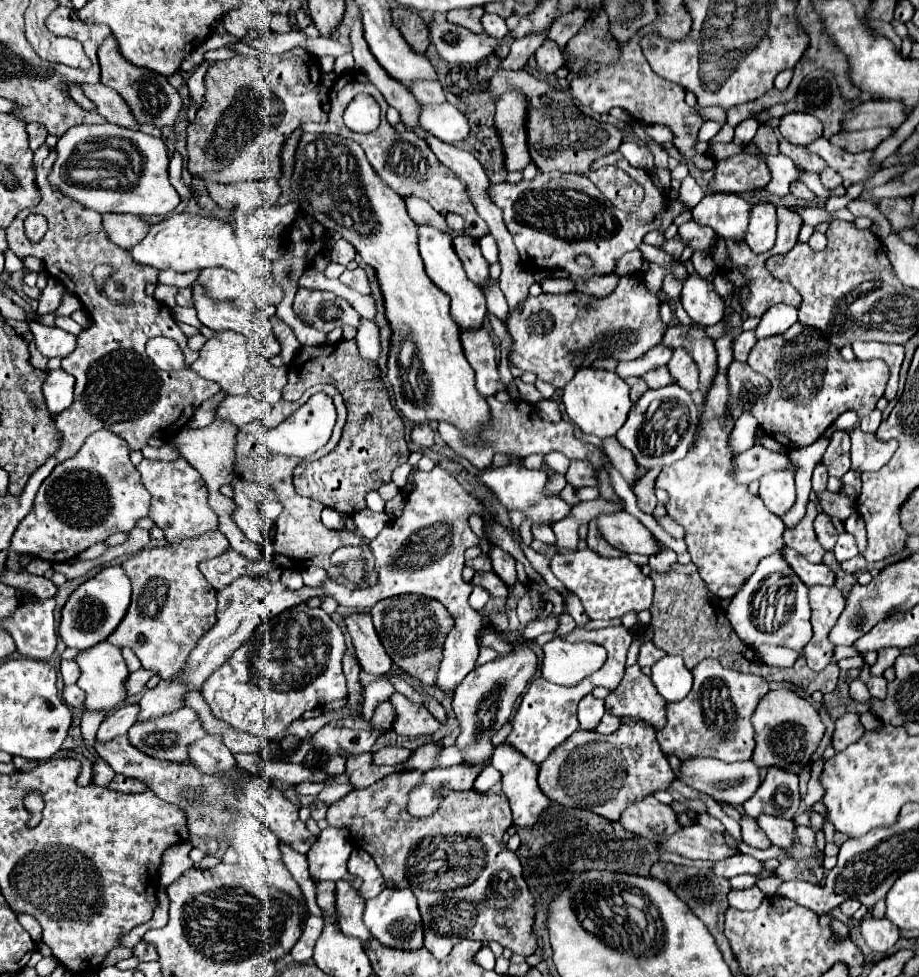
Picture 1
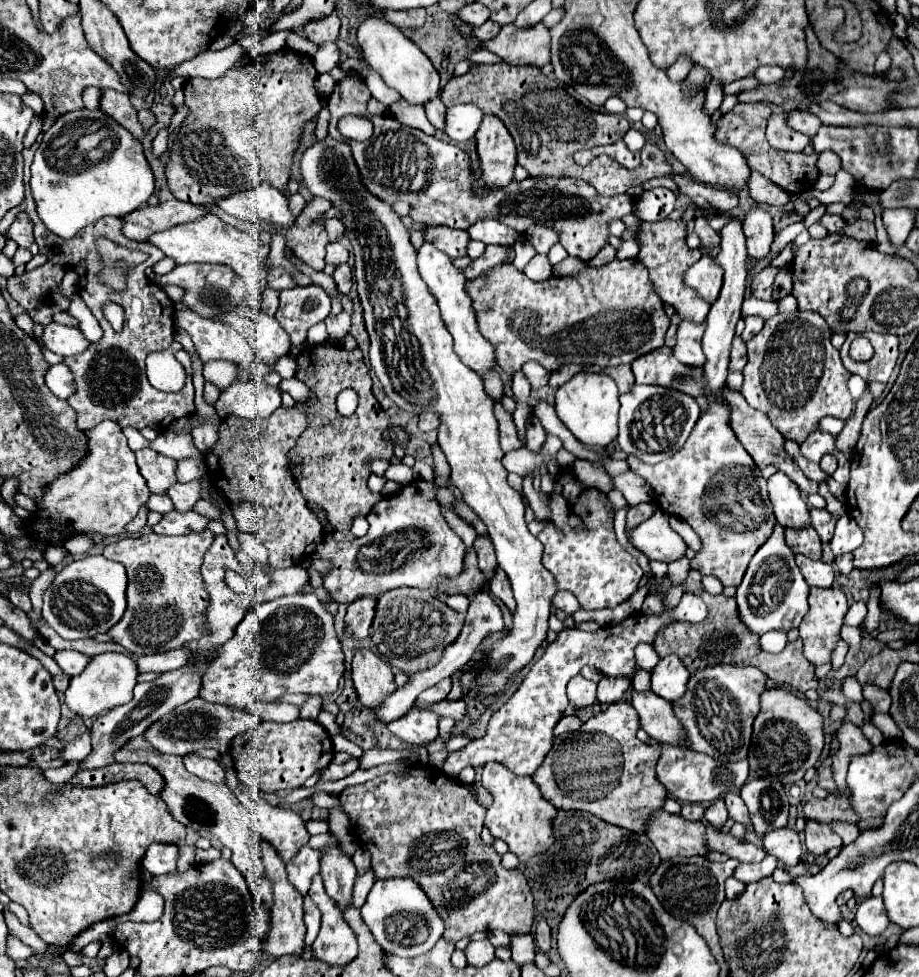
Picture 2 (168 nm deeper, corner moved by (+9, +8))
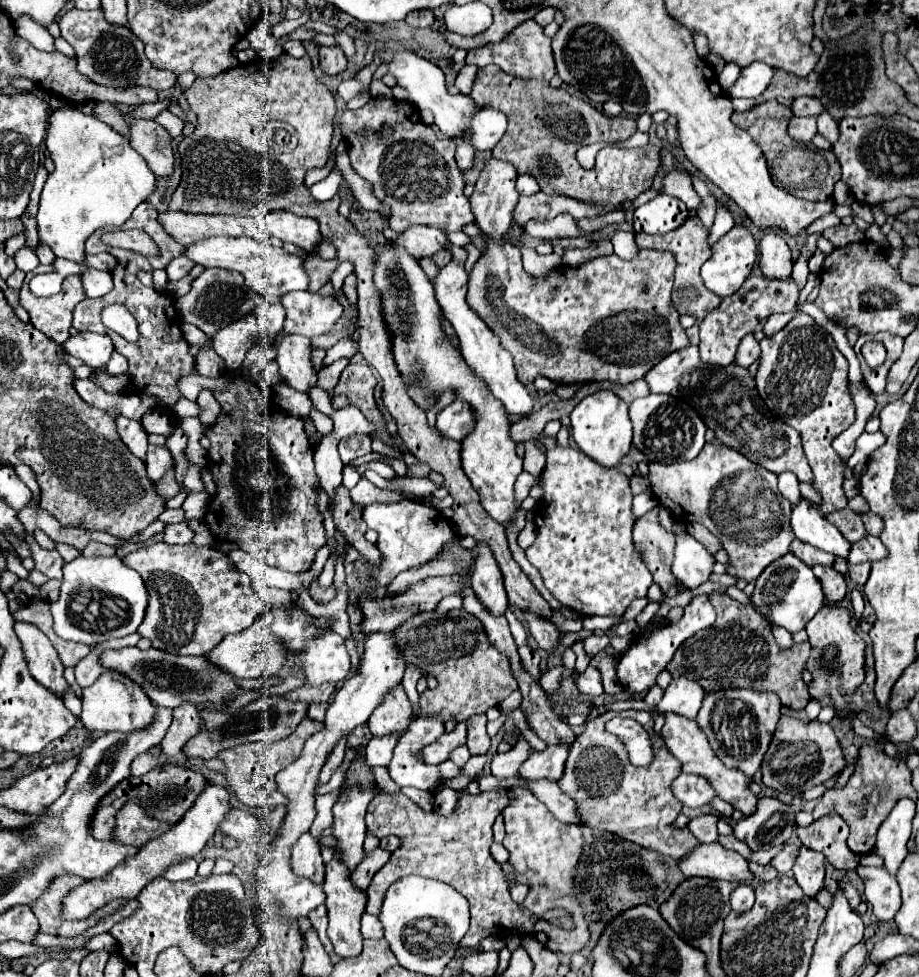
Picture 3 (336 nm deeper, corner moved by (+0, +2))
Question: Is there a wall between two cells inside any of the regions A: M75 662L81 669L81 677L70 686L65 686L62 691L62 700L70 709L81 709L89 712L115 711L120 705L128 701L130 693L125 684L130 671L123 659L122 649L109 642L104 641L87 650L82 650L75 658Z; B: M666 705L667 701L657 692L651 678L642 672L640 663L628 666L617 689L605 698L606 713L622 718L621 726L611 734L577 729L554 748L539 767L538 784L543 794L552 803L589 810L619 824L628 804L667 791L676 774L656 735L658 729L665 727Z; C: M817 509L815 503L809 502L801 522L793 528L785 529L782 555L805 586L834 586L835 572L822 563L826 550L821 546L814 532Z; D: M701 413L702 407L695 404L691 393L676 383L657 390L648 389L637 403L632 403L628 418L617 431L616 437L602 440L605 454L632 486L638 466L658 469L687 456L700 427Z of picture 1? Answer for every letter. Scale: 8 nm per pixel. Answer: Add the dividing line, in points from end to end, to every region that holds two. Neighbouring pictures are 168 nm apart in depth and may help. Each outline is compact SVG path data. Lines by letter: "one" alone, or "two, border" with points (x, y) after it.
A: two, border (76, 683), (84, 693), (82, 709)
B: two, border (623, 720), (626, 718), (637, 718), (648, 723), (656, 730)
C: two, border (784, 545), (786, 544), (795, 549), (811, 562), (821, 563)
D: two, border (616, 436), (631, 452), (638, 465)

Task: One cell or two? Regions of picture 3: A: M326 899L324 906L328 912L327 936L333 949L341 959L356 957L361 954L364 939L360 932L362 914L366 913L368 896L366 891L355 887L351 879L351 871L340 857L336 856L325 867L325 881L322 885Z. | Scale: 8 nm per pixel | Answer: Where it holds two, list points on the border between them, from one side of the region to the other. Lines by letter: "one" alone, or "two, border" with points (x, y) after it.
A: one

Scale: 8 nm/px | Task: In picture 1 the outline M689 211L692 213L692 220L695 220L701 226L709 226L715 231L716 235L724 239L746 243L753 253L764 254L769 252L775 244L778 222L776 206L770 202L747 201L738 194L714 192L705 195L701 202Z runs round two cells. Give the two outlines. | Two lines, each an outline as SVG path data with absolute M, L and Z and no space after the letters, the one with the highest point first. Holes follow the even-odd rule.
M711 193L705 195L693 209L692 220L709 226L716 235L745 243L749 225L749 215L755 200L744 200L741 195L730 193Z
M755 201L745 235L750 251L757 254L769 252L776 241L777 226L776 206L766 201Z

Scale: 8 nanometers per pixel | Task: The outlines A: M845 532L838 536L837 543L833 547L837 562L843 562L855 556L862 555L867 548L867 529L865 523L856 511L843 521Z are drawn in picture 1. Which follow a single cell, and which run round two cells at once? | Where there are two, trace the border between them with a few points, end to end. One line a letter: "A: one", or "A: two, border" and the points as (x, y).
A: two, border (845, 531), (848, 531), (854, 537), (859, 554)

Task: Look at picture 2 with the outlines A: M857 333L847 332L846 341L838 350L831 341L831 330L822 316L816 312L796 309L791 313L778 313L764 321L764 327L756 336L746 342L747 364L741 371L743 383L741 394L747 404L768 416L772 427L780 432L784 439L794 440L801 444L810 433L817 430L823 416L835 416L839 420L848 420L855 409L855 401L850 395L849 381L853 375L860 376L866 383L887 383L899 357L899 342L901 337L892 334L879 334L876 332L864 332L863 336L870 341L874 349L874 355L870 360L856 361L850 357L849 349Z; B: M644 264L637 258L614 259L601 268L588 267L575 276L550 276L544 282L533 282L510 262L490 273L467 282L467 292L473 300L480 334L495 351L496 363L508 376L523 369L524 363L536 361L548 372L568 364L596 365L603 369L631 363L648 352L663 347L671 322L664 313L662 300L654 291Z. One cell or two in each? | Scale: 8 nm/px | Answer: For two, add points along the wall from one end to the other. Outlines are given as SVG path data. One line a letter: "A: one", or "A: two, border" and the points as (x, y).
A: two, border (839, 350), (841, 363), (852, 375)
B: one

